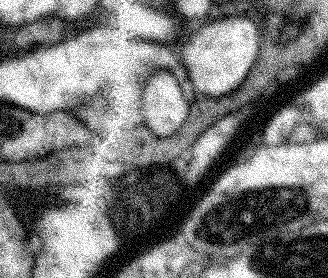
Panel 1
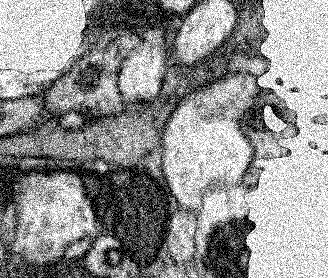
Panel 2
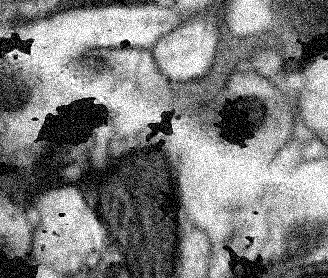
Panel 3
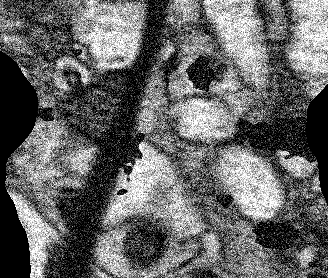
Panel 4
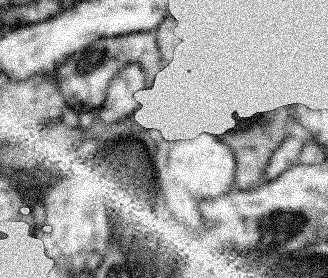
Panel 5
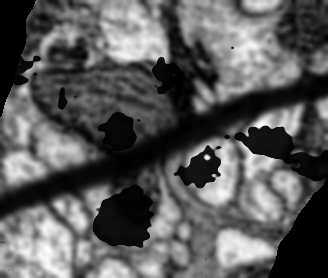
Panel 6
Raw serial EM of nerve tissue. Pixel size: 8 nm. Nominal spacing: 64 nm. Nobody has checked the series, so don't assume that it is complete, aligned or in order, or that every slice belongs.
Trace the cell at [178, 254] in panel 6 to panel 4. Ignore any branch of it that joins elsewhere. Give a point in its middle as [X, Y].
[211, 243]

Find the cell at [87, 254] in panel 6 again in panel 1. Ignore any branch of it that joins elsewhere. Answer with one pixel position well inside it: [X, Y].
[303, 134]

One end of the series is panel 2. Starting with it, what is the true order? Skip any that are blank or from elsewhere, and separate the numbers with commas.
2, 4, 1, 5, 3, 6

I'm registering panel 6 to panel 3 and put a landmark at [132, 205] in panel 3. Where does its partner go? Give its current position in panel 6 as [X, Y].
[136, 99]

